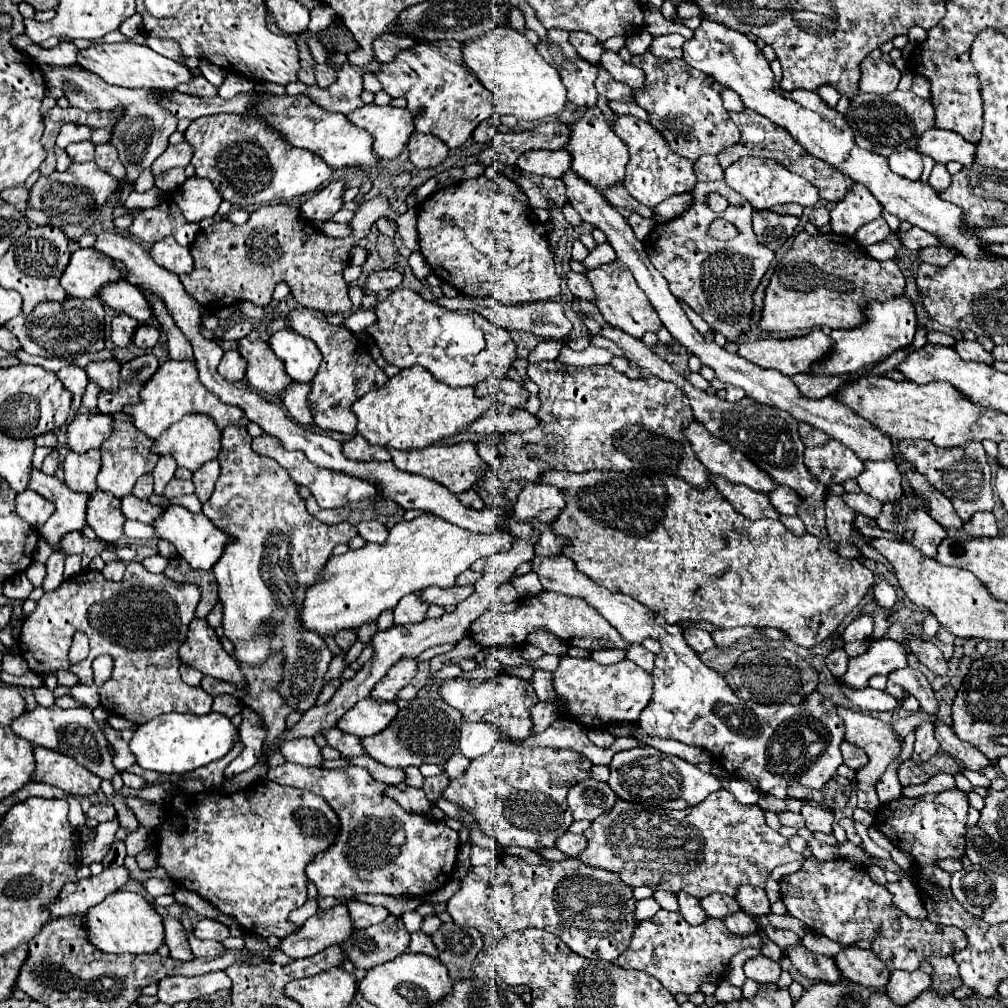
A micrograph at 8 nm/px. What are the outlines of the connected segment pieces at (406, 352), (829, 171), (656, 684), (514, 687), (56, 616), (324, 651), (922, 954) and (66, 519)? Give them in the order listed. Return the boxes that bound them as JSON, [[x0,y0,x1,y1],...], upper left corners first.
[[367,289,517,387],[719,109,853,201],[533,555,845,793],[439,673,537,739],[19,561,213,723],[203,427,357,711],[781,857,967,997],[29,469,89,545]]

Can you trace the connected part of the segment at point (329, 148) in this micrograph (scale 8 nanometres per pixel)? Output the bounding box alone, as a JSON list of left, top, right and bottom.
[249,95,381,177]

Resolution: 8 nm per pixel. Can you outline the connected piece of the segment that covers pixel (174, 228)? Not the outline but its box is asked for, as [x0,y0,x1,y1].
[129,199,199,247]

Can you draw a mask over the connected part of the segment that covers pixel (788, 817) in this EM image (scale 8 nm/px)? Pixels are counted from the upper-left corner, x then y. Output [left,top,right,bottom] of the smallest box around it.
[779,811,805,829]

